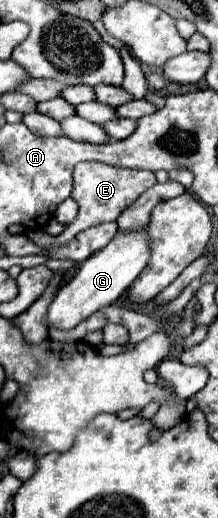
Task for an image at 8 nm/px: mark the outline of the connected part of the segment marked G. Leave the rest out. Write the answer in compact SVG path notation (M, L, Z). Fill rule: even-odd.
M144 229L132 231L132 233L118 233L102 251L94 253L78 267L70 283L62 285L56 291L52 303L48 305L46 325L62 329L62 331L70 331L78 323L86 321L92 313L100 311L106 305L112 305L140 275L140 271L148 263L148 257L150 257L148 235Z

